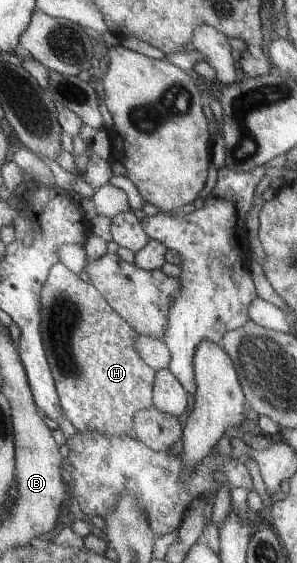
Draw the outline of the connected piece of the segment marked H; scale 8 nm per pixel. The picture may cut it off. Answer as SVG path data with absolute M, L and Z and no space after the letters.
M56 262L52 265L48 273L47 283L44 284L42 295L42 310L43 310L43 342L47 350L47 358L51 364L51 369L54 371L55 386L59 392L59 401L62 403L63 411L66 417L73 423L78 431L100 431L106 433L110 437L130 437L135 436L135 417L144 409L152 408L154 404L154 389L155 376L158 375L151 365L148 365L138 350L139 333L124 321L123 317L108 305L108 300L100 293L100 290L92 285L92 282L84 281L80 278L80 274L74 273L72 269L68 269L62 262Z

